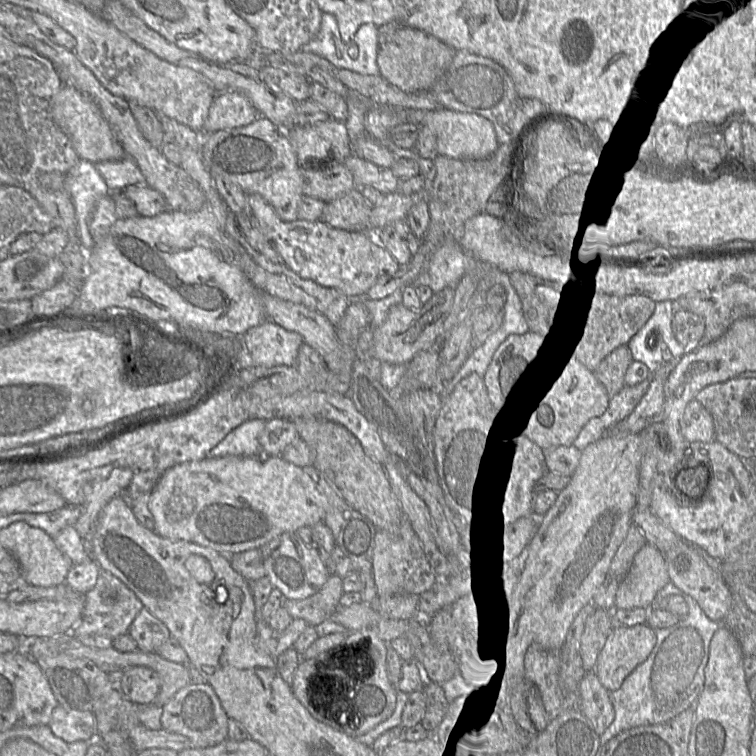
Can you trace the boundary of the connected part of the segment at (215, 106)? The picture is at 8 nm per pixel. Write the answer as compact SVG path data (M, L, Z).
M224 91L214 98L202 133L247 126L259 116L252 102L239 91Z

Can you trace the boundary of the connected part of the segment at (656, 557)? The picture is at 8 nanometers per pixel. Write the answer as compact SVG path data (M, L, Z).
M646 544L635 555L628 573L619 582L615 609L649 609L658 592L669 582L664 555Z

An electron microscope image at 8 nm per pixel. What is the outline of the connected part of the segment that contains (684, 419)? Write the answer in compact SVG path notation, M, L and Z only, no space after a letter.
M695 399L687 405L680 419L680 427L683 436L690 443L710 443L716 437L712 415Z

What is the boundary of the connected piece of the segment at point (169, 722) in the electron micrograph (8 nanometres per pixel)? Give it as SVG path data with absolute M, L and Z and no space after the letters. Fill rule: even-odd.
M190 683L181 688L163 706L161 715L162 728L187 737L190 748L206 748L226 740L228 720L220 699L208 683Z

